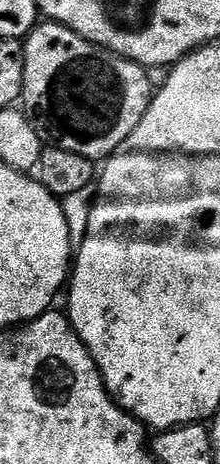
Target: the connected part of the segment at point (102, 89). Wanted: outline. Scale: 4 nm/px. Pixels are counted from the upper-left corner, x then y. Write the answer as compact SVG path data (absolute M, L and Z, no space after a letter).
M52 21L38 22L24 40L24 45L25 68L20 106L35 133L39 133L41 140L50 147L67 149L67 153L79 153L79 157L94 161L104 161L115 154L119 145L123 145L123 141L135 133L135 125L139 125L147 113L155 91L154 84L149 84L150 72L140 63L113 55L79 37L79 33Z

